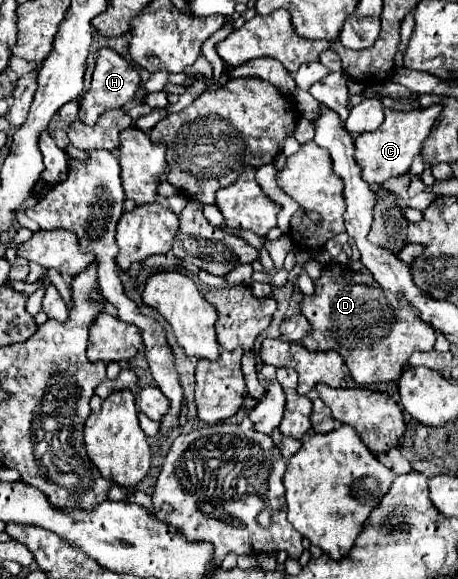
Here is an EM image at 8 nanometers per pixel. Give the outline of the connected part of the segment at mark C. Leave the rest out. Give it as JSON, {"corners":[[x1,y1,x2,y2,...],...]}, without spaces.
{"corners":[[433,105,423,111,395,111,395,109,385,109,385,121,381,123,379,129,371,133,361,133,355,139,355,161,361,167,361,175,367,183,385,183,391,177,399,177,409,171,413,157,421,151,423,141,427,139,435,119,441,113,441,105]]}

